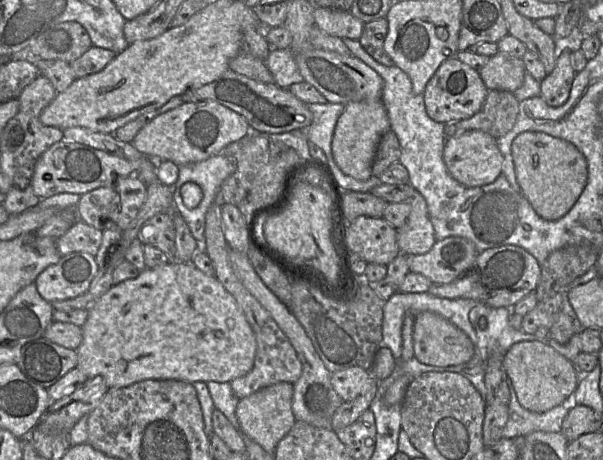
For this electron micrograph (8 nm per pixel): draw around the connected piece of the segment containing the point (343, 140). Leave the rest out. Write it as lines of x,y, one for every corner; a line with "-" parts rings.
382,100
349,102
337,120
332,138
332,155
336,165
354,179
365,181
372,176
372,165
382,136
391,129

